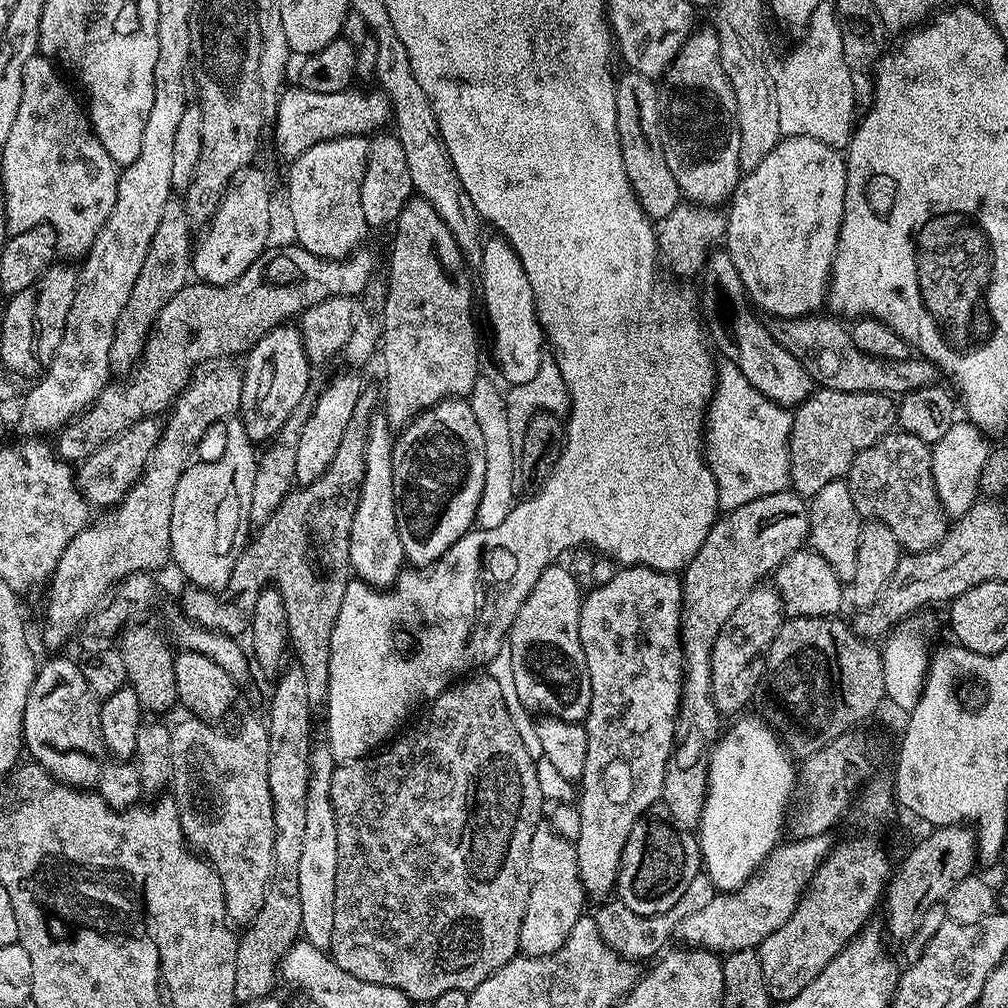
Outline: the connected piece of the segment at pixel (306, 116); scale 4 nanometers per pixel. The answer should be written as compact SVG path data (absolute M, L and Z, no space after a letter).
M299 86L285 87L275 105L276 111L276 152L291 162L301 156L310 146L343 136L364 136L376 134L392 120L392 105L388 97L379 90L355 92L349 86L342 92L315 92Z

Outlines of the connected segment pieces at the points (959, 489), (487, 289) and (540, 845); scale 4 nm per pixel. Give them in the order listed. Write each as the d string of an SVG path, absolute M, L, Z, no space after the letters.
M954 422L938 442L931 445L934 490L938 494L944 513L950 518L959 518L978 502L982 465L990 451L989 437L971 422Z
M503 238L484 240L482 262L478 265L478 288L484 291L484 312L492 327L492 356L500 367L500 376L505 385L529 382L538 371L539 362L546 355L544 331L536 320L534 290L522 270L518 254Z
M551 826L536 828L534 838L530 838L528 870L532 875L532 889L530 902L526 902L526 914L522 918L520 952L526 956L549 956L564 945L566 938L570 938L574 922L578 922L578 918L586 912L575 843L558 834Z

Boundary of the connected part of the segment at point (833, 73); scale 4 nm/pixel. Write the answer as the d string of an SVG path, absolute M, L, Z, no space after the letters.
M821 2L813 10L804 41L785 58L775 73L781 137L805 136L837 150L848 147L858 109L842 52L842 34L831 3Z

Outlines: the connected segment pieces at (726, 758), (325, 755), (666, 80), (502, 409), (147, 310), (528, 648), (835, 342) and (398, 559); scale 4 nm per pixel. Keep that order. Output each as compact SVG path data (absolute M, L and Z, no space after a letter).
M748 715L733 719L736 721L729 728L727 725L708 760L708 793L698 839L703 871L712 879L717 893L737 892L781 843L788 803L794 800L798 788L798 768L792 765L793 757L783 740L767 720Z
M327 746L313 747L310 758L310 778L306 794L306 831L302 837L302 855L298 857L298 899L302 906L303 939L325 950L331 949L334 938L334 890L338 874L338 826L334 822L334 806L330 802L330 782L338 761Z
M697 27L686 38L678 54L670 62L662 77L662 95L660 96L660 141L666 154L666 166L678 182L680 195L685 201L705 206L720 206L731 201L732 193L740 183L742 171L739 164L739 130L735 118L734 90L723 73L719 61L719 44L716 29Z
M481 374L476 377L468 401L486 445L486 478L483 480L482 498L479 499L476 511L476 524L484 529L494 529L506 520L506 515L516 502L516 445L511 441L509 433L505 393L486 376Z
M176 198L169 200L162 222L158 222L158 230L154 230L154 238L150 238L150 250L146 250L146 262L142 262L138 282L134 282L134 290L130 290L130 298L126 298L126 306L122 306L122 314L118 314L118 322L114 326L114 342L110 342L108 355L108 366L113 373L128 374L135 369L162 306L166 306L166 302L170 302L170 298L189 283L194 247L191 231L193 225L184 213L183 203Z
M557 562L531 581L526 602L509 627L506 646L514 666L514 690L533 714L581 723L590 710L590 674L578 638L582 591L580 584Z
M813 314L798 318L778 316L767 321L774 342L778 342L778 346L785 350L790 350L790 354L794 354L798 362L802 362L813 385L843 392L903 394L929 387L937 381L937 377L939 378L939 369L921 356L907 360L886 360L882 356L872 356L868 352L858 350L858 346L854 346L851 331L847 327L843 328L839 319L824 315Z
M382 414L373 415L368 423L366 442L366 474L360 487L358 510L350 526L350 562L355 579L363 580L372 588L391 588L399 578L406 561L402 538L398 538L398 522L394 518L394 478L392 477L392 445L388 419Z

